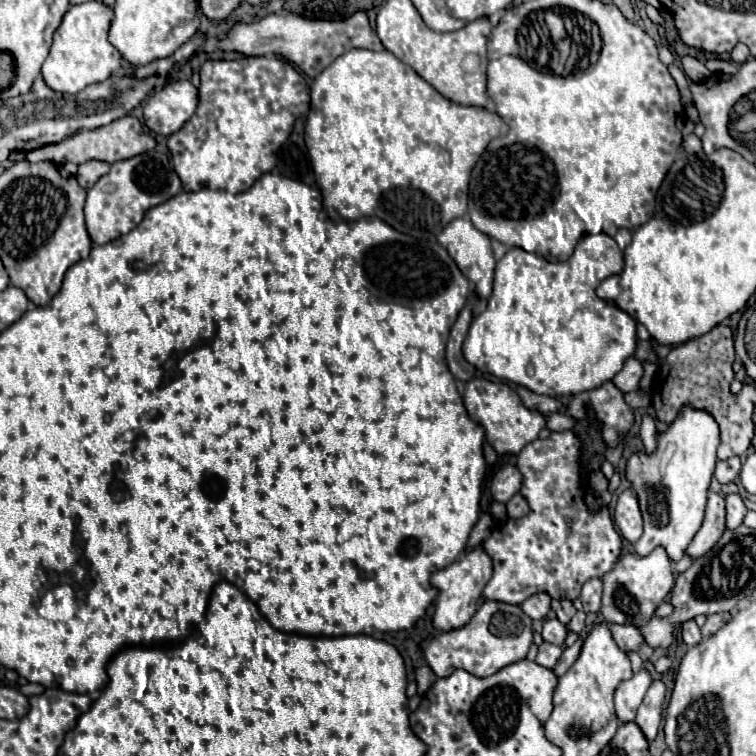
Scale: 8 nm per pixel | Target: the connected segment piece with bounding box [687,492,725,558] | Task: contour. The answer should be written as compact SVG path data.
M709 492L705 520L703 520L699 532L695 534L695 538L691 540L687 554L691 558L703 556L719 542L723 532L725 532L725 498L715 492Z

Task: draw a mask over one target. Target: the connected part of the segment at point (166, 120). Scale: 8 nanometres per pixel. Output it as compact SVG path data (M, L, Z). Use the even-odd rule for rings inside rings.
M175 80L165 84L163 90L153 92L143 103L143 118L151 132L169 136L177 132L193 114L197 108L197 88L189 80Z

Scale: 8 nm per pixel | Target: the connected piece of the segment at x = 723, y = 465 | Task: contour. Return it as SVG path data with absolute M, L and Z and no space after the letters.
M733 456L725 462L717 462L717 468L715 468L715 478L721 482L721 484L729 484L737 478L737 474L741 472L741 458L739 456Z

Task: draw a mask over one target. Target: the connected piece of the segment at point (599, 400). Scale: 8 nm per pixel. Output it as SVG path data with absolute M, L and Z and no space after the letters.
M605 382L595 390L575 396L567 406L567 414L577 420L583 418L585 402L591 404L597 418L603 422L603 440L609 444L617 444L619 438L633 426L633 410L625 404L623 392L613 382Z

